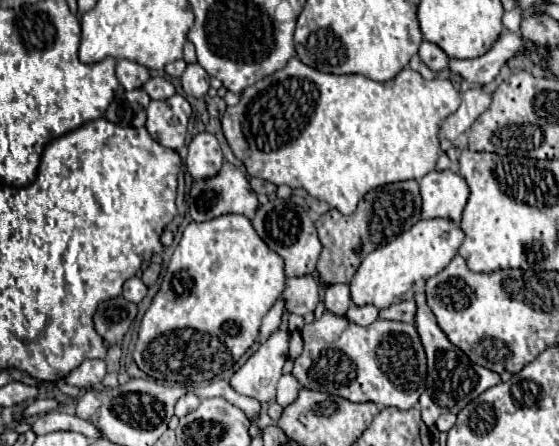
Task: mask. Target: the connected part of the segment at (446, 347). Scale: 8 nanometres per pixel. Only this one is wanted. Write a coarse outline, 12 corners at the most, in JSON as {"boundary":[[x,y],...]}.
{"boundary":[[424,294],[414,324],[428,356],[422,422],[458,414],[500,376],[442,334]]}

